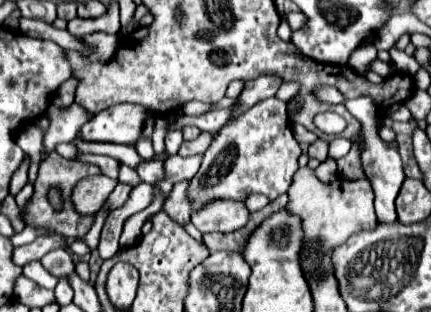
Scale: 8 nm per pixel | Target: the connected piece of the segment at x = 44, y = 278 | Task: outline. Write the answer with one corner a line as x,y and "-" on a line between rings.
31,262
31,264
23,266
23,274
25,274
27,278
31,278
33,282
37,282
39,286
47,288
47,290
53,290
55,284
57,284
57,278
51,276
51,274
41,266
41,262

